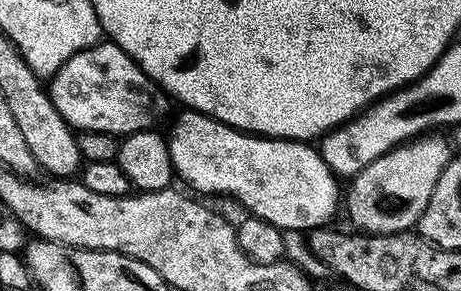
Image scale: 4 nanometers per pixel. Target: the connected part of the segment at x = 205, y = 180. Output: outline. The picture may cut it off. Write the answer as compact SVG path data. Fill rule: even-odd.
M184 109L168 133L168 150L171 155L173 172L186 181L197 194L214 193L228 195L240 201L251 216L270 223L284 233L301 231L307 233L331 224L332 217L342 201L338 193L339 178L329 168L319 150L308 144L274 137L258 137L234 129L220 120L214 120L205 113Z

